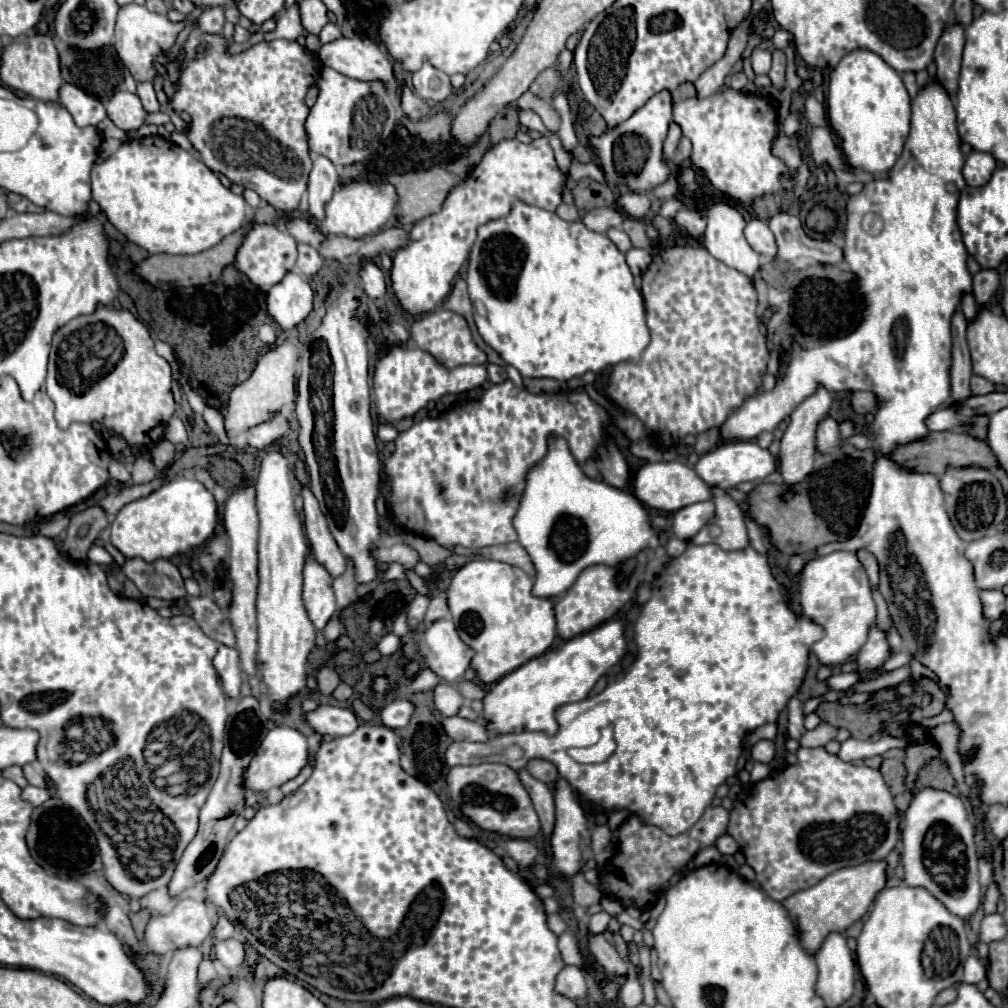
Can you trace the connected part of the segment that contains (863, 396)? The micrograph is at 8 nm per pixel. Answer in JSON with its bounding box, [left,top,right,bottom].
[851,392,875,414]

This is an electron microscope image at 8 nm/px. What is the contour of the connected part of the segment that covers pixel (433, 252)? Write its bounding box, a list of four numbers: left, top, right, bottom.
[391,136,565,314]

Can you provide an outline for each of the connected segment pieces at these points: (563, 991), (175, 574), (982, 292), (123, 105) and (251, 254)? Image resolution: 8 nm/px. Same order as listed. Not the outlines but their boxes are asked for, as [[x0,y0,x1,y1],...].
[[555,966,587,1000],[123,558,185,600],[973,270,999,308],[107,90,145,130],[235,224,297,290]]

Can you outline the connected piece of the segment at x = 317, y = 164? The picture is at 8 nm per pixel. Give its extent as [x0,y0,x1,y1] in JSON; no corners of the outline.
[307,156,339,220]

